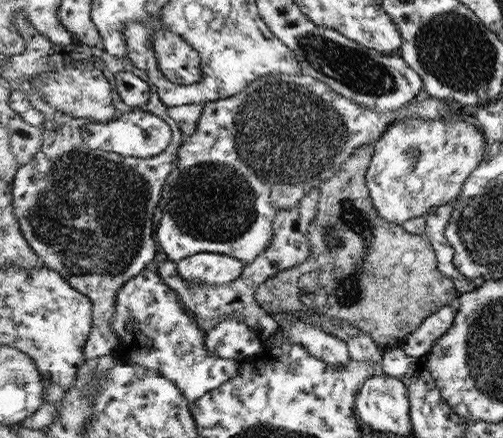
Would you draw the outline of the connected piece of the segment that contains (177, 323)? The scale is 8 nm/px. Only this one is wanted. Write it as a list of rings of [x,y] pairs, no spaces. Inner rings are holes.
[[[146,268],[138,277],[126,283],[118,294],[117,314],[113,317],[115,332],[119,333],[121,342],[115,358],[121,357],[124,361],[131,361],[136,365],[143,365],[148,369],[157,369],[161,376],[176,382],[184,395],[192,402],[201,400],[208,392],[218,389],[225,381],[239,374],[245,357],[239,359],[224,359],[207,348],[207,335],[202,332],[198,318],[182,307],[181,293],[165,282],[161,273]]]

